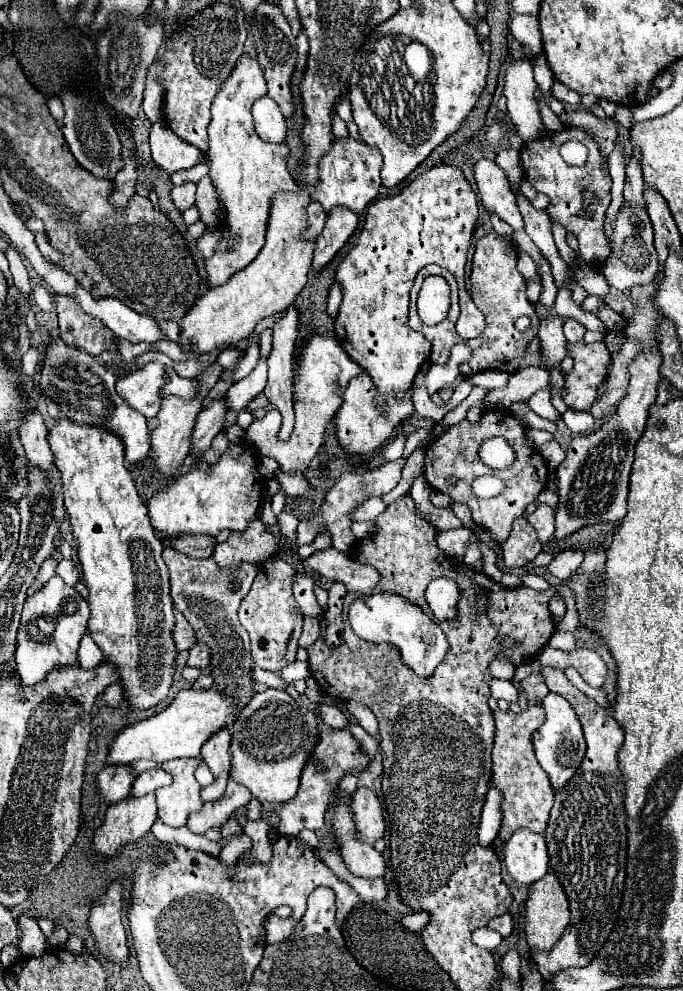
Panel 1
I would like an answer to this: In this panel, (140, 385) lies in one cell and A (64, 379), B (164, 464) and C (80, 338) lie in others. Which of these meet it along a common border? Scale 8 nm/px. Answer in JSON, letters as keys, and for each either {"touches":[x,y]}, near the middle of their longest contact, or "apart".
{"A":{"touches":[125,399]},"B":{"touches":[160,407]},"C":"apart"}

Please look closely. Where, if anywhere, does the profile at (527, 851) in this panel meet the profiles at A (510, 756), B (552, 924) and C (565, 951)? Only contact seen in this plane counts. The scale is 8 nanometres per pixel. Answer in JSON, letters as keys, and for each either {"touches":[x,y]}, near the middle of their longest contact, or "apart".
{"A":{"touches":[525,828]},"B":{"touches":[540,878]},"C":{"touches":[546,851]}}

